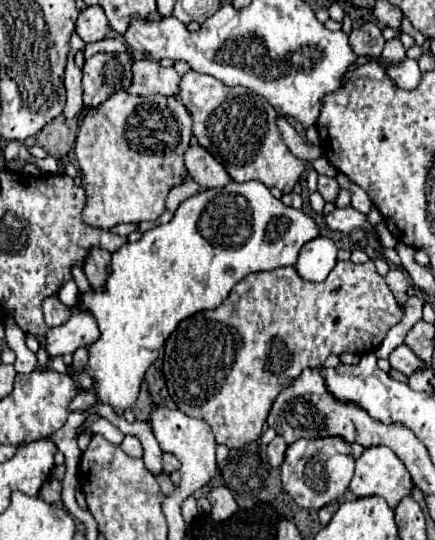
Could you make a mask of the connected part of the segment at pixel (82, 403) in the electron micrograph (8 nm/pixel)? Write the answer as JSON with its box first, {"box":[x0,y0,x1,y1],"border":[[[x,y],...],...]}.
{"box":[68,391,100,412],"border":[[[84,391],[76,395],[76,397],[70,402],[68,409],[70,412],[76,410],[85,410],[92,404],[97,404],[100,401],[92,392]]]}

